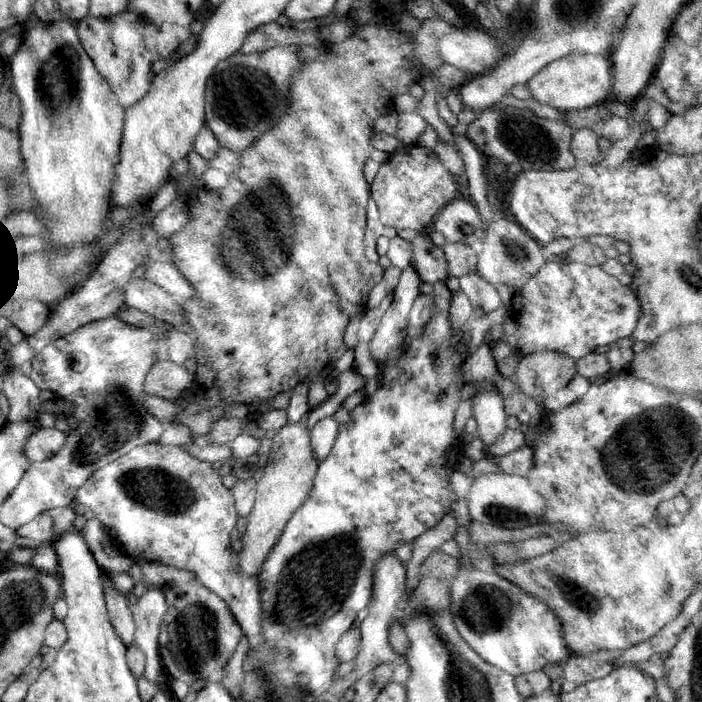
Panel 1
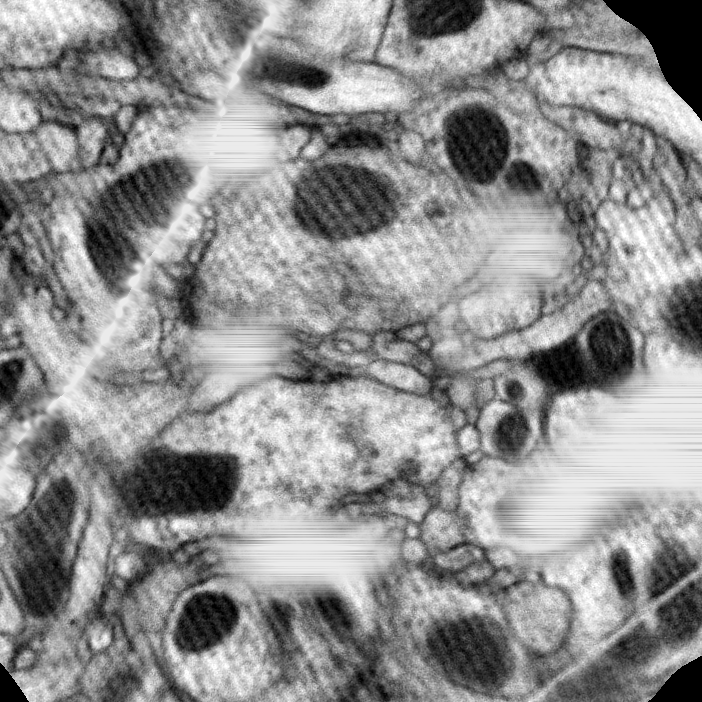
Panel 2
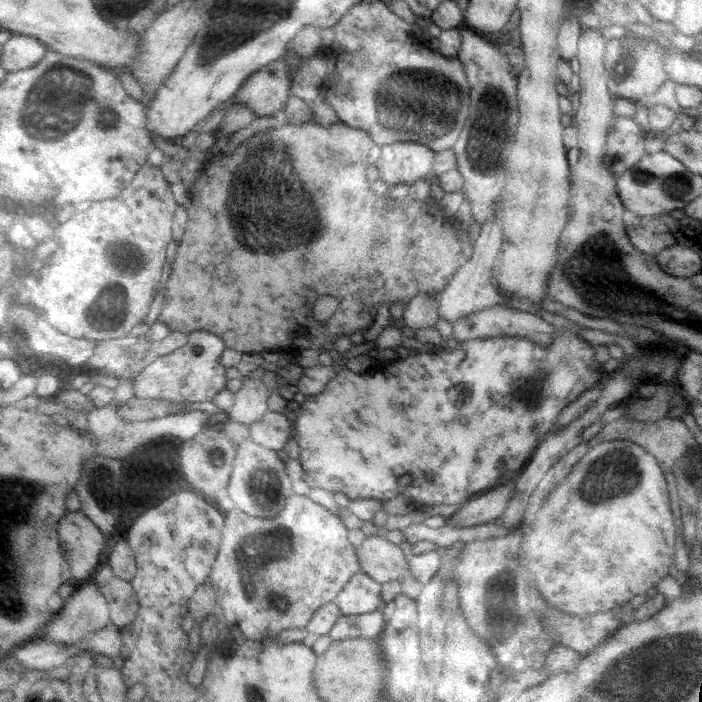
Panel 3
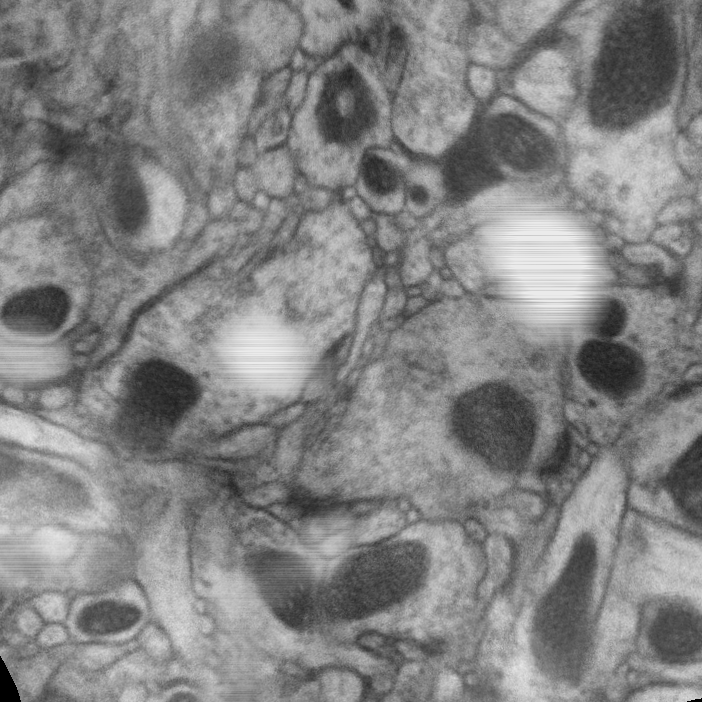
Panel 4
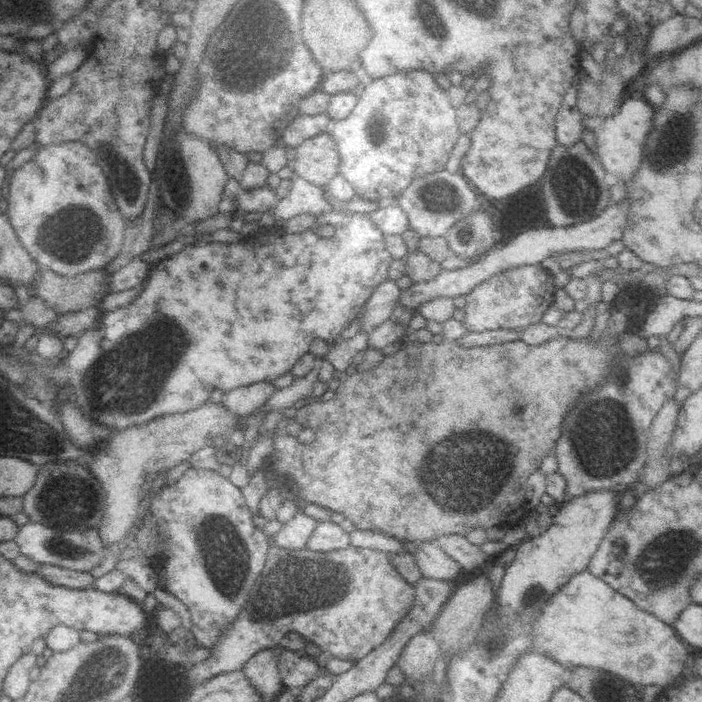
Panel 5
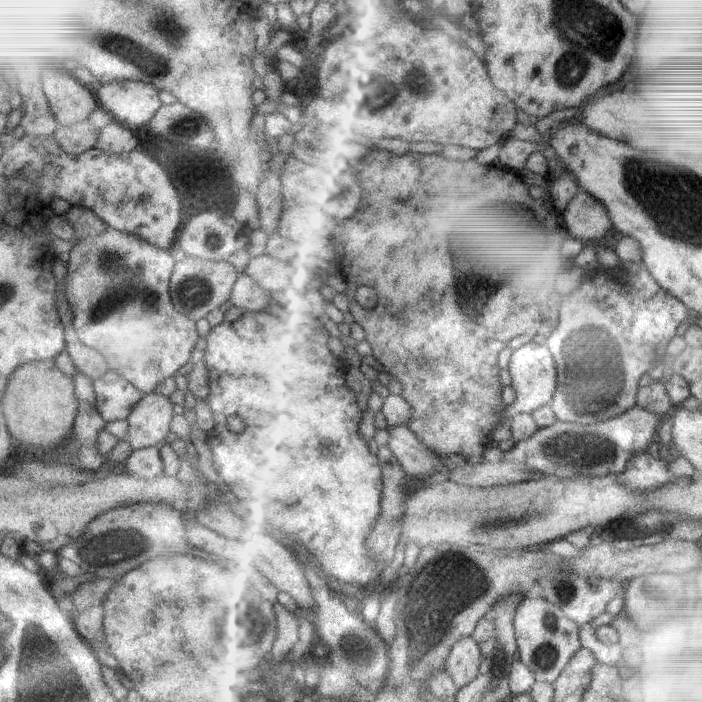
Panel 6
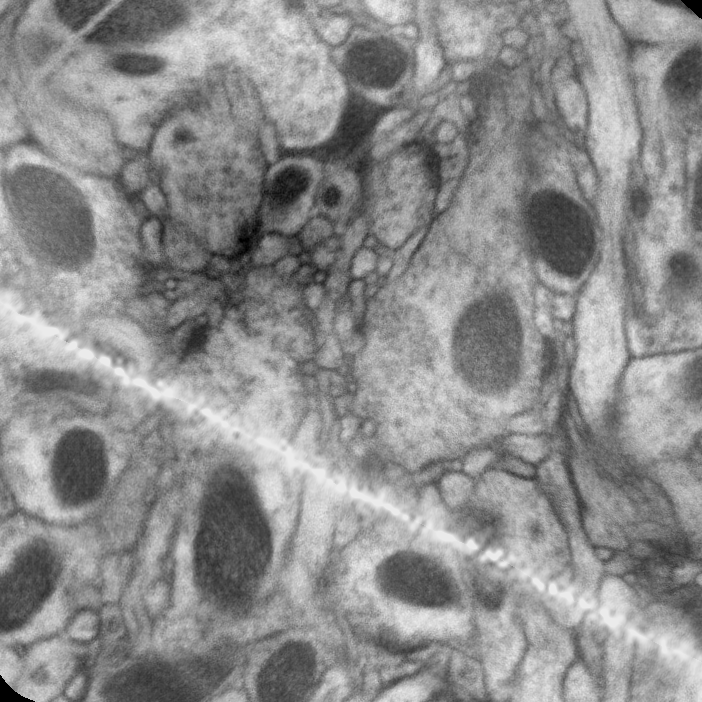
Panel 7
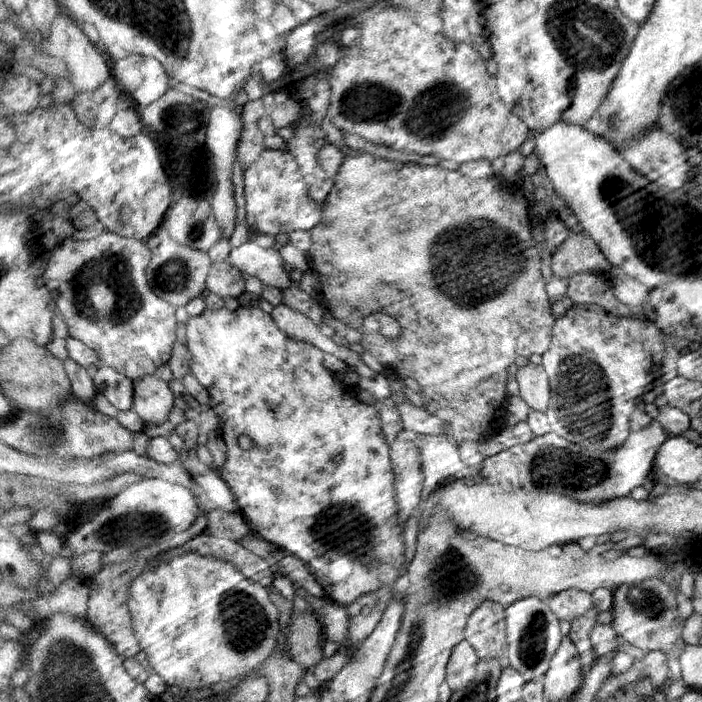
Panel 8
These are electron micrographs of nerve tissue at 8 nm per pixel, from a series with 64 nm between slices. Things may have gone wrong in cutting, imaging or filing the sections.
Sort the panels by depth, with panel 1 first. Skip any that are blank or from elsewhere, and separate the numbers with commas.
1, 7, 5, 2, 4, 8, 3, 6

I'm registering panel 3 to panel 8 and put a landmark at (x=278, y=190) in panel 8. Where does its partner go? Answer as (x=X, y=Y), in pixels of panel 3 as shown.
(x=179, y=375)

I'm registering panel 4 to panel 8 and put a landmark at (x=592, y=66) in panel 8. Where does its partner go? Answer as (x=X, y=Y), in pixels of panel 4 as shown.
(x=680, y=499)

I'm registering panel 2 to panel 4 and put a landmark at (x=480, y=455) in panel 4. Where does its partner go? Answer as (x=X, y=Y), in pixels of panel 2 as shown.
(x=293, y=196)

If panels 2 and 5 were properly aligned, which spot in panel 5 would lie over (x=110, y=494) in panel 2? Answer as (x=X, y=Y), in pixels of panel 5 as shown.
(x=86, y=406)

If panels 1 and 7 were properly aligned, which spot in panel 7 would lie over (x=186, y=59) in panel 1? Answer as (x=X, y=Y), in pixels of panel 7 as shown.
(x=624, y=259)

